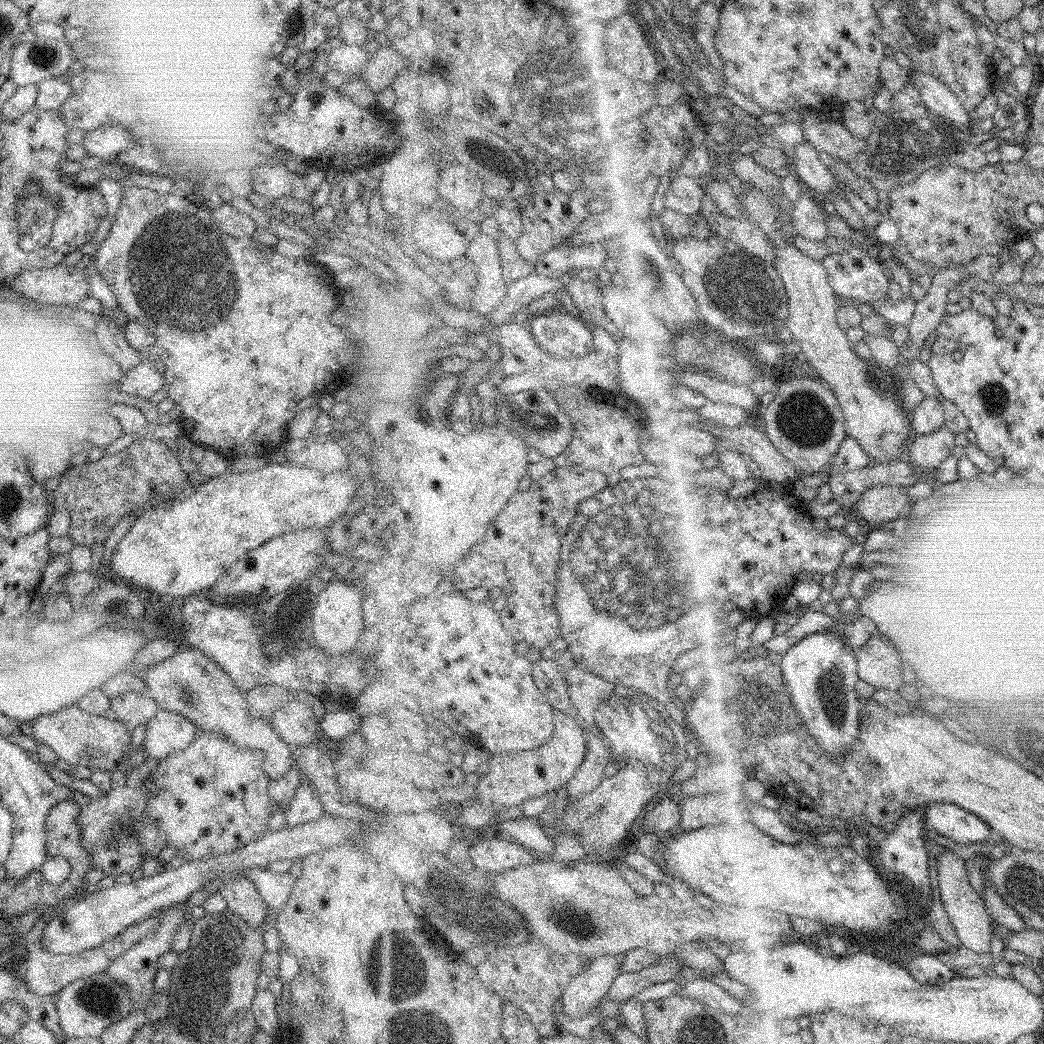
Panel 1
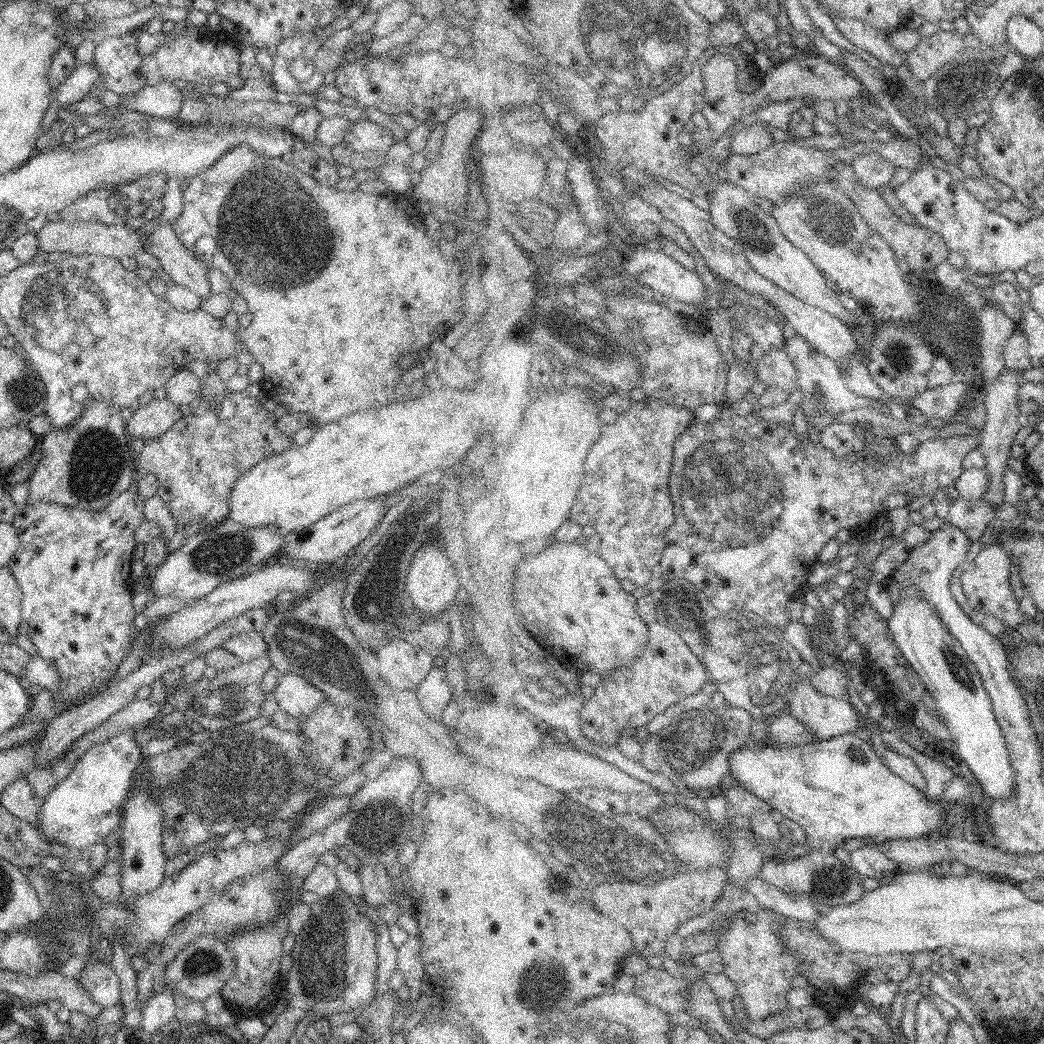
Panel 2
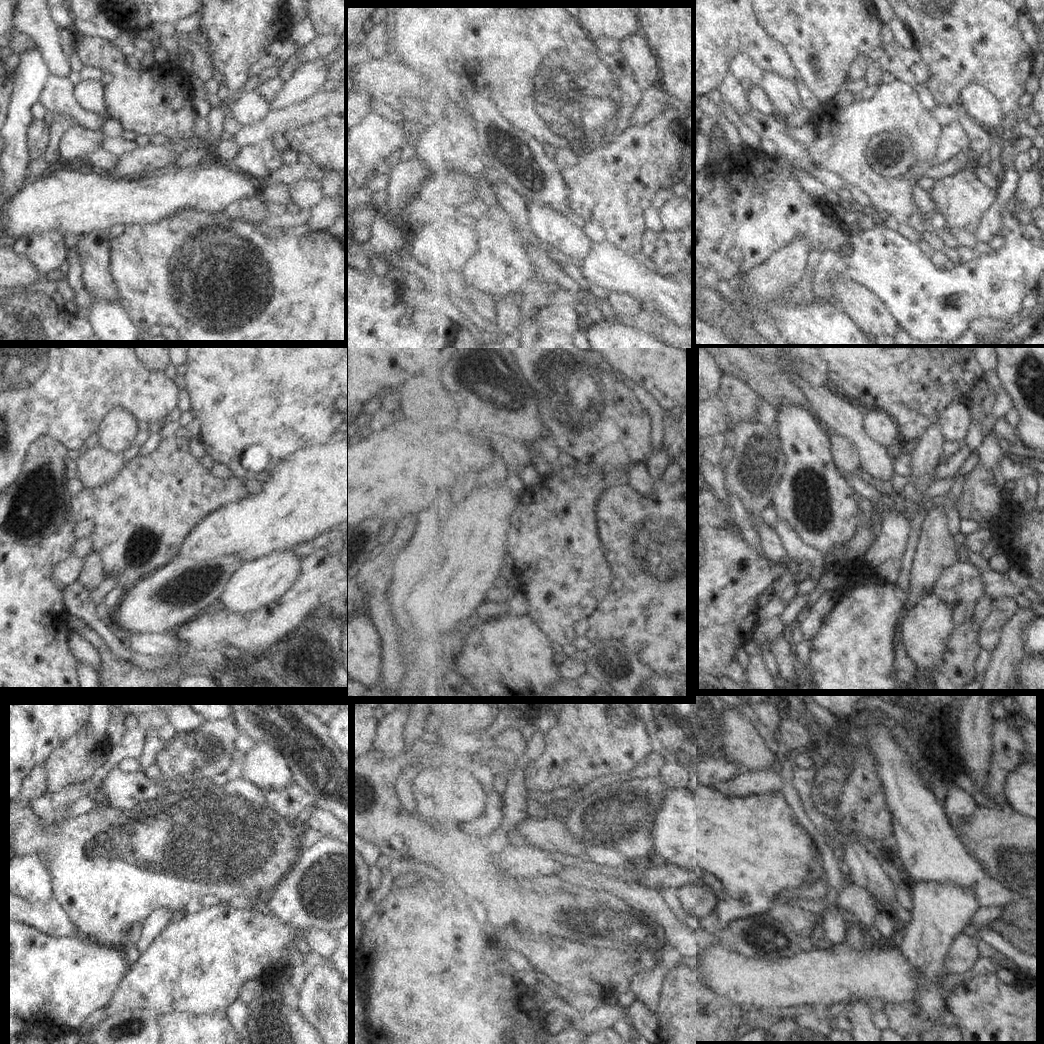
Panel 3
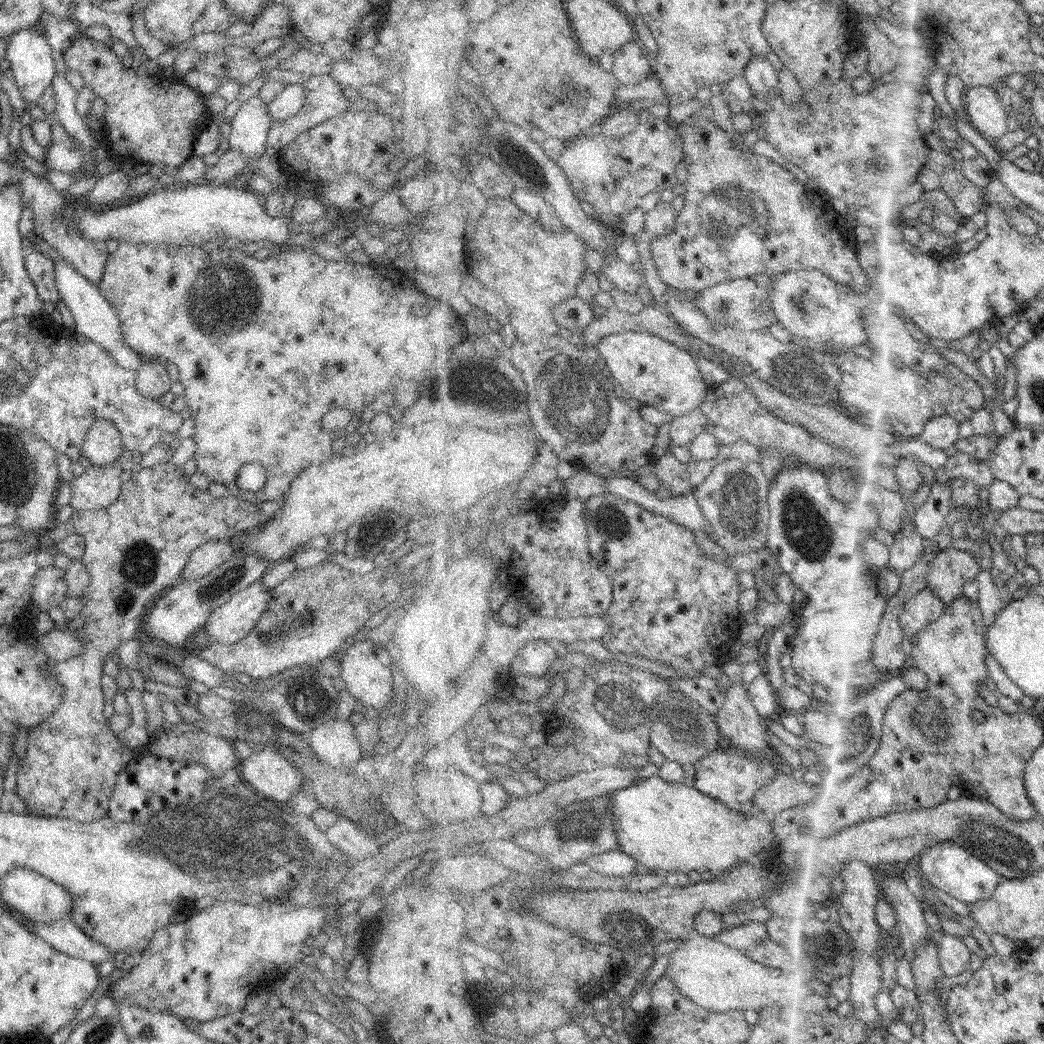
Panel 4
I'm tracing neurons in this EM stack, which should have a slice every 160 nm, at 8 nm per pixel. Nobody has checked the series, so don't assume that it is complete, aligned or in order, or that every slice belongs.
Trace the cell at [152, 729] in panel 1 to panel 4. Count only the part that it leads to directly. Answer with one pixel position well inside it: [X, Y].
[268, 772]

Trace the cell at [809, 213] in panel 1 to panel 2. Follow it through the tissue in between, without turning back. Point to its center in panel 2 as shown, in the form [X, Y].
[873, 169]

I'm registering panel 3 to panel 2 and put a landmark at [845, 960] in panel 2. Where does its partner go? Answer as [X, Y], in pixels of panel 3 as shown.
[772, 1017]

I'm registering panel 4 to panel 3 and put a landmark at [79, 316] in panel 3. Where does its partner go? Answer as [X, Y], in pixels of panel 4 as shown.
[83, 333]

